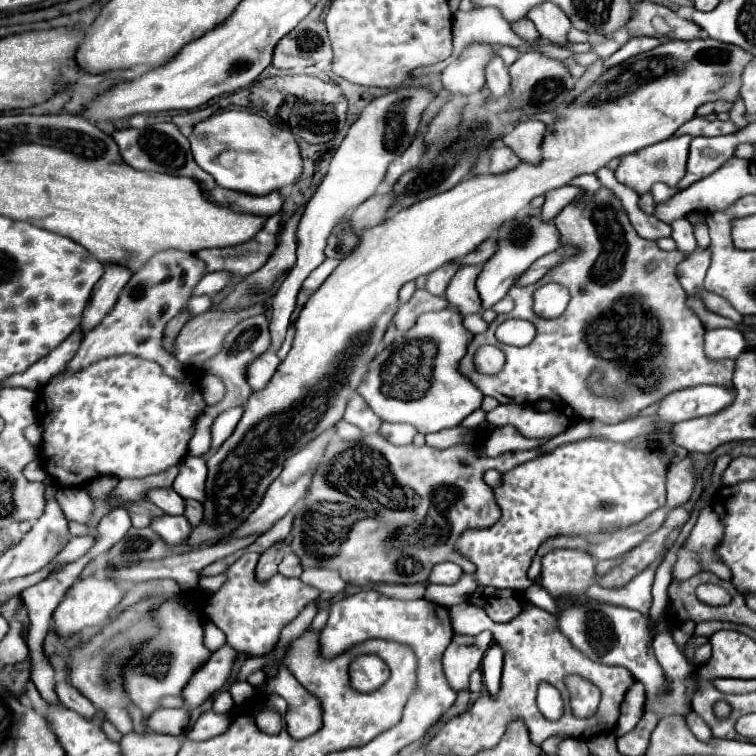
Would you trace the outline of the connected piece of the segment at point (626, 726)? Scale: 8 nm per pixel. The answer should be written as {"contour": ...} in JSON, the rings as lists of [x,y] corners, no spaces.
{"contour":[[[634,683],[632,689],[626,693],[624,703],[622,703],[622,713],[620,713],[620,719],[614,727],[614,735],[620,737],[620,735],[630,733],[636,727],[636,723],[642,719],[644,707],[646,707],[644,687],[640,683]]]}

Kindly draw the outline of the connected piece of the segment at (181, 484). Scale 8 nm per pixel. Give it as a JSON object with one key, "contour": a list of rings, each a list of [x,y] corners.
{"contour":[[[184,457],[180,463],[180,473],[174,481],[174,491],[182,499],[196,499],[204,503],[206,493],[204,493],[204,483],[206,483],[206,461],[202,457]]]}

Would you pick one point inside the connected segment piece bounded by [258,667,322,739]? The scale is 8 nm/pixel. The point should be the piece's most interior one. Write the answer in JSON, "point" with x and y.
{"point":[304,712]}

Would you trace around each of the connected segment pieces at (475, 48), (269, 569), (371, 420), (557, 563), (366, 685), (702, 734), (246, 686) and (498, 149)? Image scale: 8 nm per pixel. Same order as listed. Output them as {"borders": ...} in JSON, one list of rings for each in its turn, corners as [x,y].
{"borders":[[[[486,43],[468,45],[458,59],[442,71],[442,87],[452,95],[470,97],[484,87],[484,65],[494,57]]],[[[280,541],[280,543],[272,545],[270,549],[266,549],[260,555],[260,561],[256,567],[256,577],[258,579],[270,579],[278,571],[278,563],[282,561],[284,553],[286,553],[286,541]]],[[[354,397],[344,413],[344,421],[360,427],[364,433],[378,433],[380,429],[380,417],[376,417],[376,413],[372,413],[372,409],[368,409],[368,405],[364,405],[362,397]]],[[[554,549],[541,560],[540,584],[552,590],[565,590],[565,598],[577,601],[592,583],[596,559],[580,549]]],[[[358,655],[350,663],[350,685],[360,693],[376,691],[388,677],[390,669],[378,655]]],[[[692,711],[692,713],[688,713],[688,717],[686,717],[686,723],[688,723],[688,727],[690,727],[690,731],[700,739],[700,741],[708,741],[710,737],[712,737],[712,733],[710,733],[710,729],[708,729],[708,725]]],[[[242,681],[242,683],[232,683],[230,695],[232,695],[232,699],[234,699],[236,705],[242,705],[242,703],[246,703],[248,699],[254,697],[254,687],[252,687],[250,683],[246,683],[246,681]]],[[[496,145],[490,155],[488,171],[490,173],[504,173],[508,169],[514,169],[518,163],[520,163],[520,159],[516,157],[516,153],[512,153],[512,149],[508,149],[506,145]]]]}

